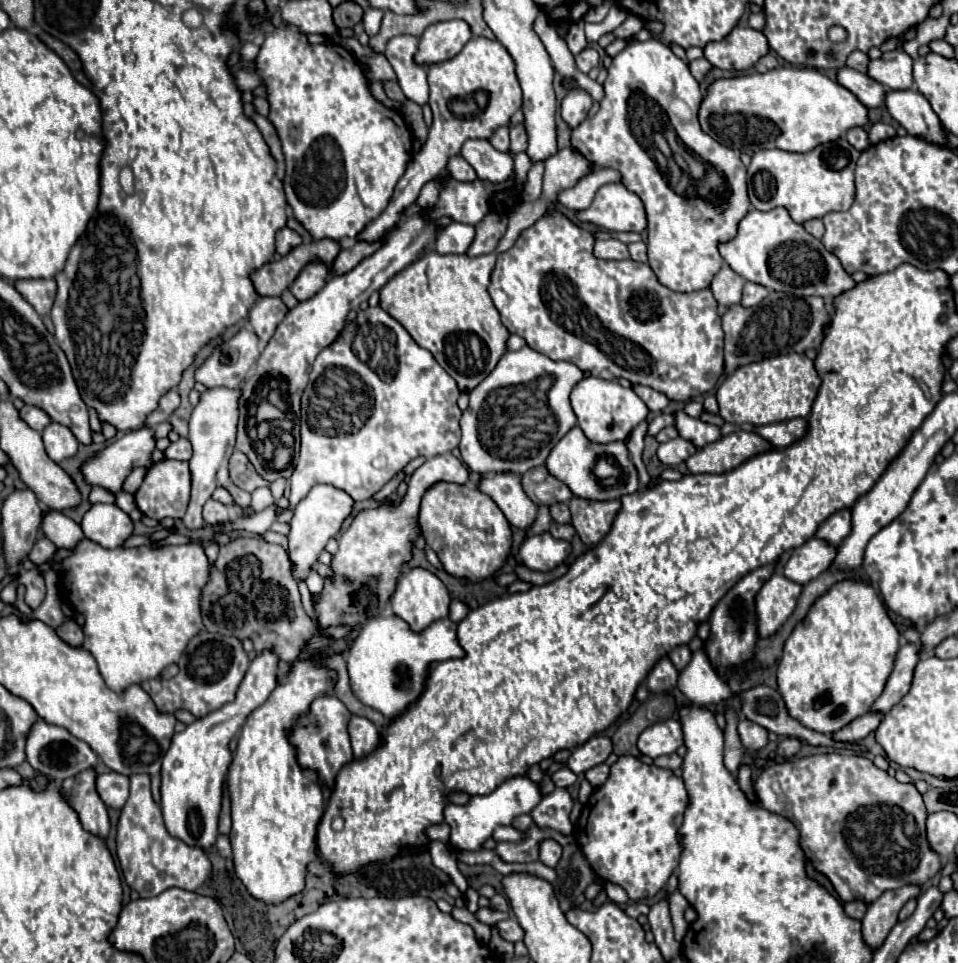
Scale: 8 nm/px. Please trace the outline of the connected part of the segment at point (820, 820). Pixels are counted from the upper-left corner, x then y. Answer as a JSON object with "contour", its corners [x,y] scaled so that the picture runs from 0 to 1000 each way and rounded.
{"contour":[[[870,781],[805,793],[796,798],[792,810],[788,812],[788,822],[796,839],[819,847],[834,860],[840,889],[867,914],[880,937],[901,935],[909,939],[924,924],[934,924],[945,918],[966,918],[982,901],[980,889],[968,879],[968,841],[959,820],[955,814],[936,812],[924,800],[918,800],[905,785]]]}

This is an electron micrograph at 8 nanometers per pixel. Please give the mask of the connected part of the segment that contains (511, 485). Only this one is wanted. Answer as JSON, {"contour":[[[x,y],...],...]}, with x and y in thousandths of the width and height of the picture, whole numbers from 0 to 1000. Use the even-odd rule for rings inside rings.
{"contour":[[[508,492],[500,507],[517,519],[533,546],[552,548],[558,542],[561,525],[546,513],[542,496],[542,492]]]}

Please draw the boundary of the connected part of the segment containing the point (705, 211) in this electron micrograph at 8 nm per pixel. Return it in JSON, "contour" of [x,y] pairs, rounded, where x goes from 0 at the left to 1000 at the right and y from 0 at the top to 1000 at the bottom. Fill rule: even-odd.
{"contour":[[[659,39],[657,46],[640,60],[629,91],[632,102],[625,106],[625,116],[596,137],[598,154],[623,174],[646,177],[654,197],[663,199],[671,208],[677,226],[677,276],[686,291],[705,303],[740,299],[744,287],[755,276],[751,253],[767,247],[773,226],[784,216],[780,206],[780,174],[769,158],[759,152],[751,152],[751,147],[730,135],[728,116],[734,96],[730,85],[721,79],[717,64],[707,60],[696,46],[688,42],[667,44]],[[686,116],[696,120],[698,131],[705,133],[715,152],[719,152],[732,162],[732,166],[740,168],[757,183],[761,201],[753,212],[740,212],[740,209],[729,204],[707,204],[698,195],[684,166],[669,150],[673,143],[673,133],[680,133],[680,127],[686,127]]]}

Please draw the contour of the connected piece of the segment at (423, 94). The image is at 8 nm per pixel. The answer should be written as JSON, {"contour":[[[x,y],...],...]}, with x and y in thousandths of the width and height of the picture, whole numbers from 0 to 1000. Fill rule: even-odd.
{"contour":[[[412,37],[406,42],[402,56],[414,77],[414,85],[421,98],[433,108],[442,110],[448,104],[448,89],[444,69],[433,64],[435,48],[437,48],[435,37]]]}

